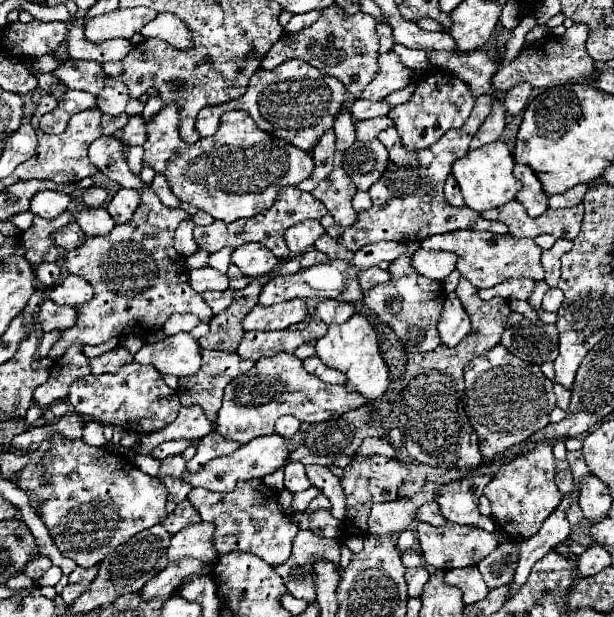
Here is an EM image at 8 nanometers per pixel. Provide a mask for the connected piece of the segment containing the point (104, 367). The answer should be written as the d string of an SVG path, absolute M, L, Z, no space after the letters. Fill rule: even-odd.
M114 347L112 351L90 359L90 367L92 367L92 375L102 375L102 373L118 373L122 369L122 365L134 361L134 355L124 349L124 347Z

